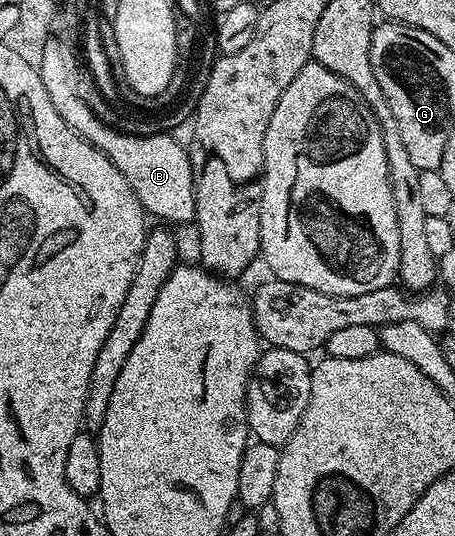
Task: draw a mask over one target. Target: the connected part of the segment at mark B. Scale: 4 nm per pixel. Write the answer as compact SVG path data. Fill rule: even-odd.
M49 39L45 43L43 64L39 69L41 83L45 83L45 91L49 91L49 99L53 99L53 107L57 107L57 115L69 123L69 127L78 137L84 137L90 145L96 145L107 155L125 175L125 183L133 187L137 199L143 204L144 210L152 218L160 217L160 222L195 220L195 180L191 170L191 155L179 141L174 141L170 132L151 134L139 137L127 134L107 124L99 118L89 105L77 95L74 83L76 66L71 66L71 57L59 39Z

